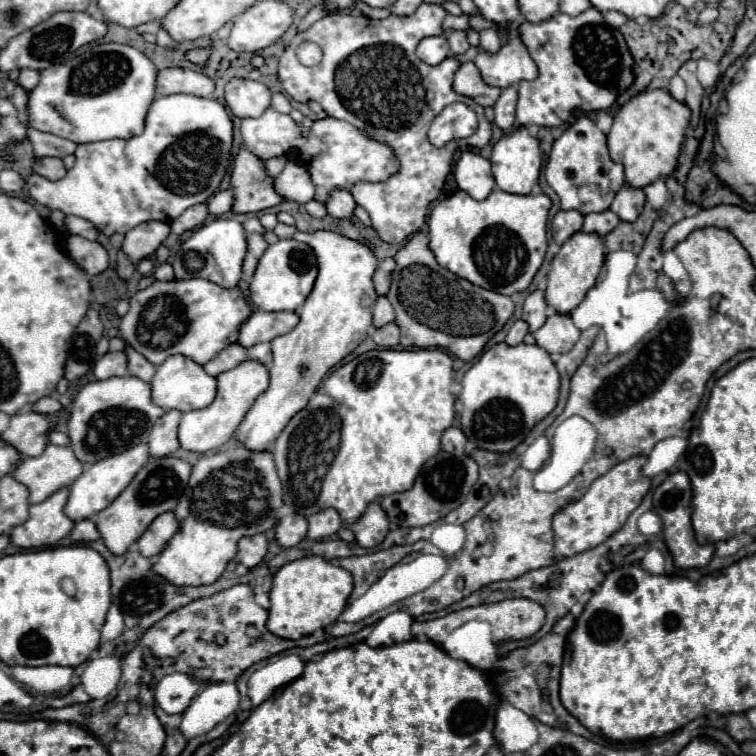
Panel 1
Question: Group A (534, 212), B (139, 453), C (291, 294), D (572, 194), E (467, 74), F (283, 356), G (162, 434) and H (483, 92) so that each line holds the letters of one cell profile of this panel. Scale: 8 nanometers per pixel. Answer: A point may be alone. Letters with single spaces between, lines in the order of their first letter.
A
B
C
D
E H
F
G

